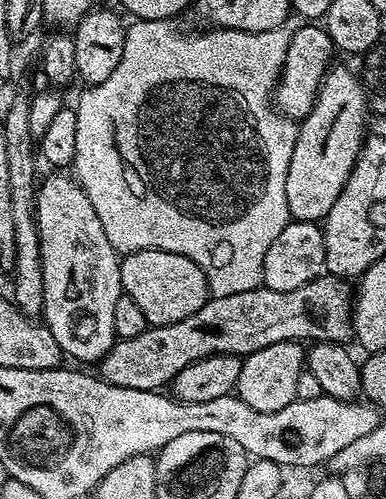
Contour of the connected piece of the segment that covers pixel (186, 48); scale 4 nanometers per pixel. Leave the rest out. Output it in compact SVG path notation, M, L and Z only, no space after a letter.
M297 16L287 18L284 24L272 28L268 32L244 32L243 30L219 30L217 28L203 29L203 34L185 34L174 27L173 21L161 18L160 20L134 20L126 26L126 39L124 40L124 56L120 56L120 64L112 71L112 76L95 86L86 86L83 89L82 99L76 103L78 115L76 116L76 156L72 167L76 175L76 181L82 190L92 200L92 208L96 208L96 216L100 216L100 224L104 224L104 236L108 236L108 244L118 251L119 255L135 254L138 250L163 250L164 252L176 252L180 256L188 256L199 268L206 273L206 289L213 297L236 296L236 292L252 292L263 285L262 269L264 268L264 256L268 256L268 248L272 248L272 240L284 232L284 228L291 222L288 212L288 195L284 193L284 184L288 180L288 164L292 164L292 148L296 148L296 136L299 123L293 118L285 118L278 113L273 99L274 88L278 85L278 78L284 68L284 58L288 52L288 44L292 44L292 36L304 25L303 19Z

